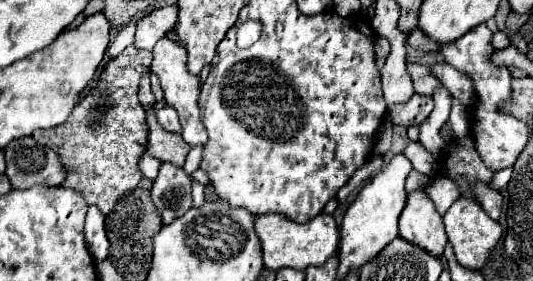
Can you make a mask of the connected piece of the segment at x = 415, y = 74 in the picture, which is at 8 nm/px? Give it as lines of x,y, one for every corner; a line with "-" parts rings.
407,63
407,71
409,71
411,79
413,79
415,93
421,93
421,95
433,95
435,87
439,87
439,79
433,75
431,67
417,65
417,63

